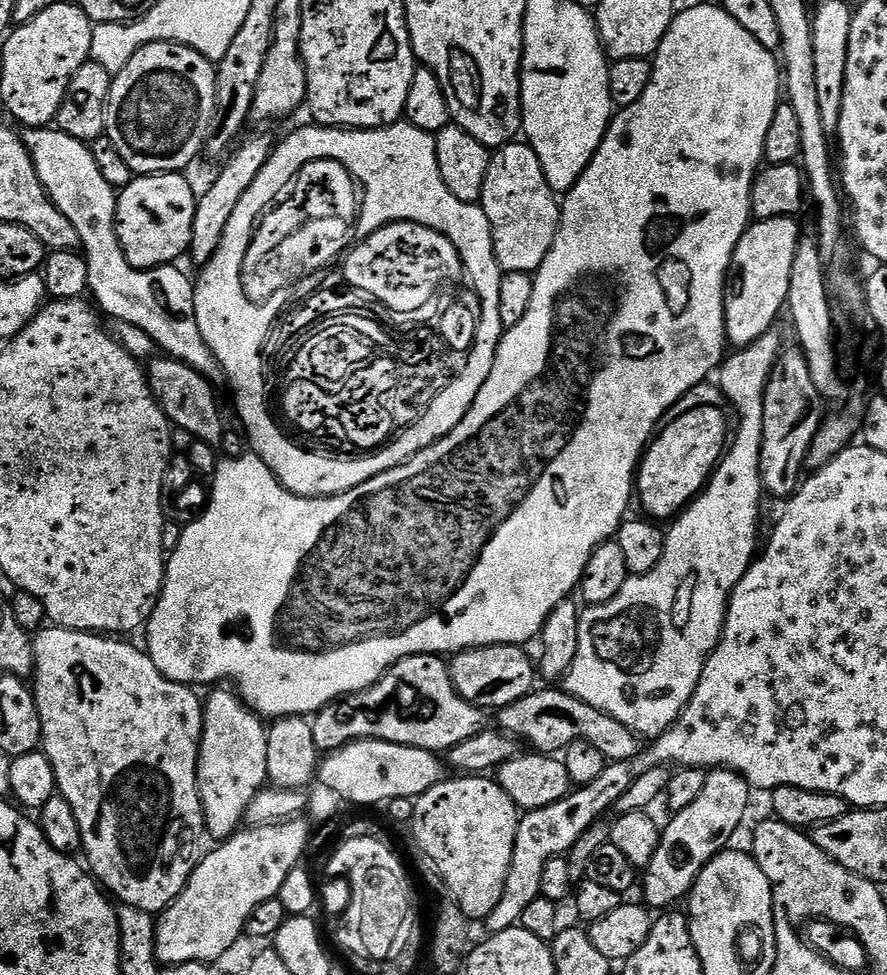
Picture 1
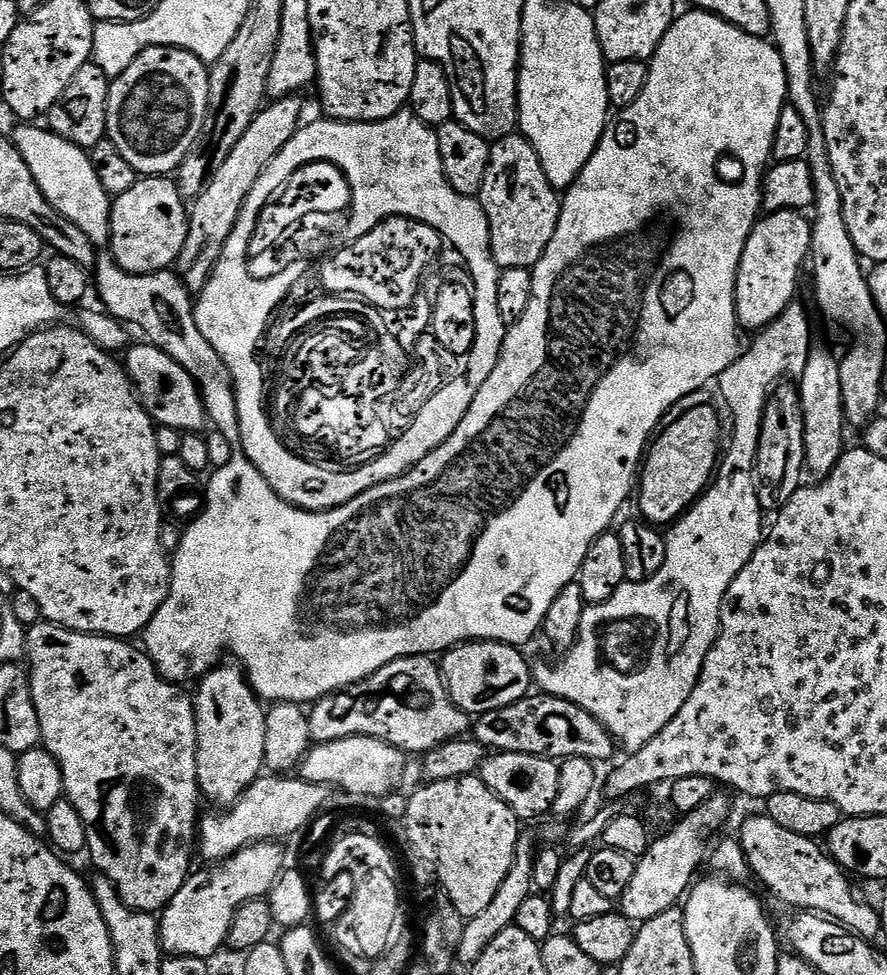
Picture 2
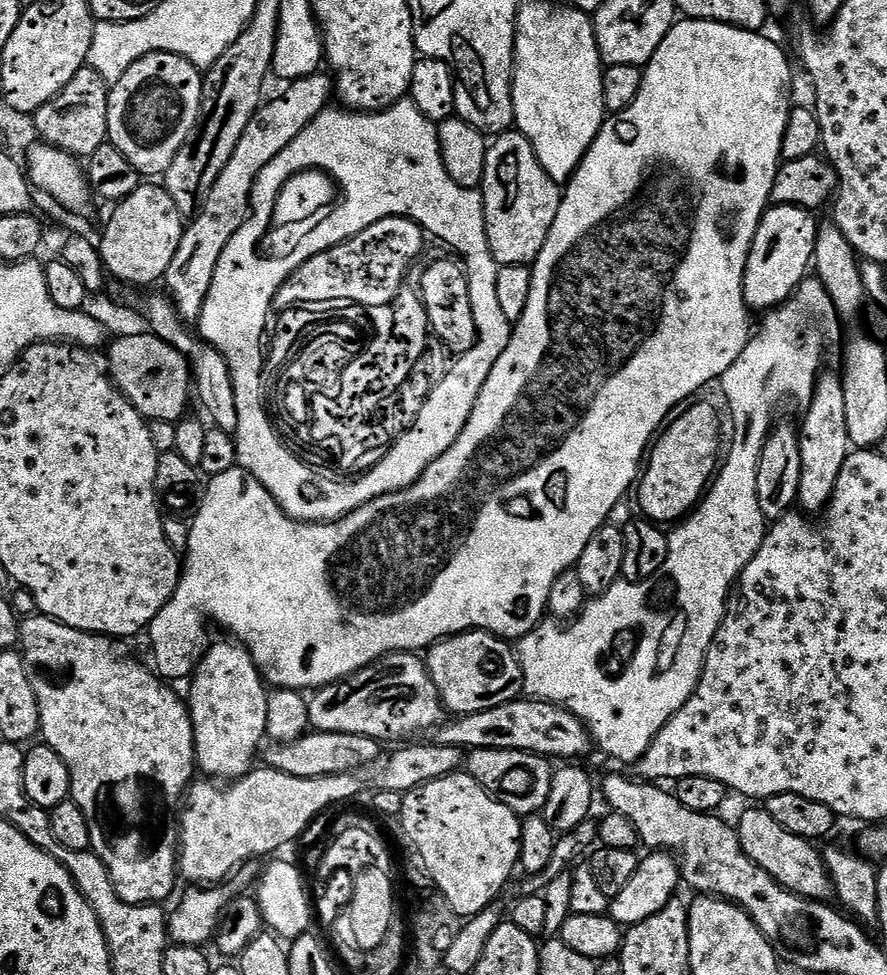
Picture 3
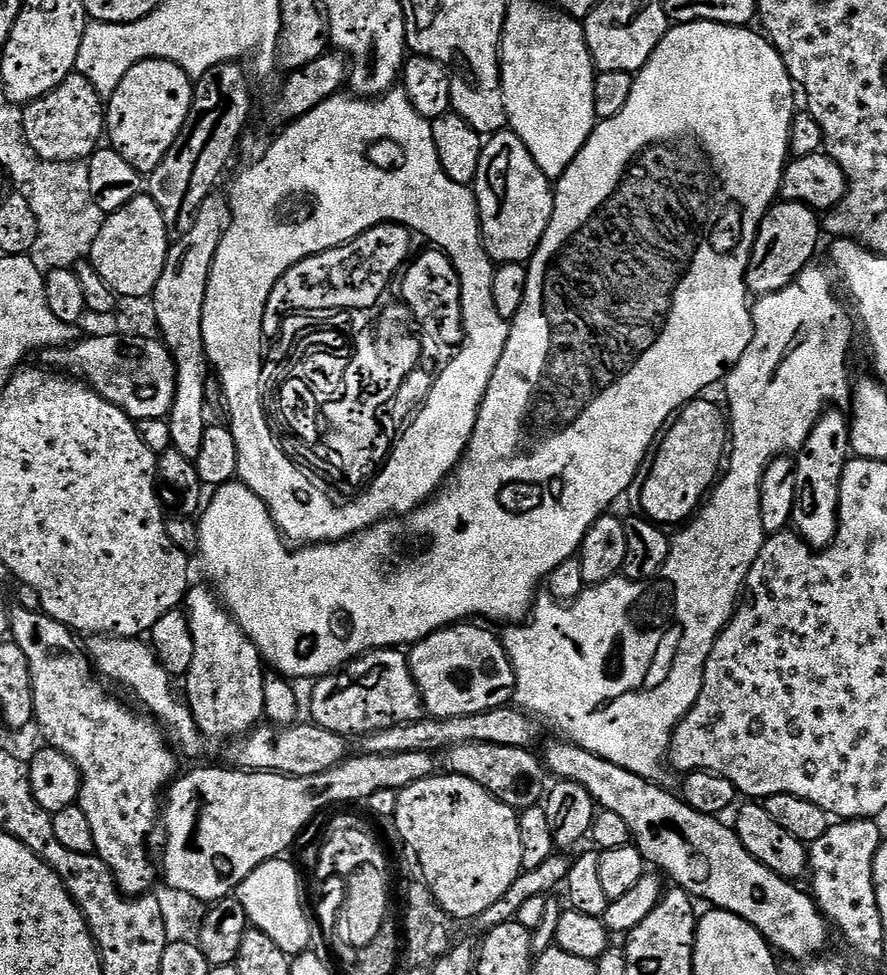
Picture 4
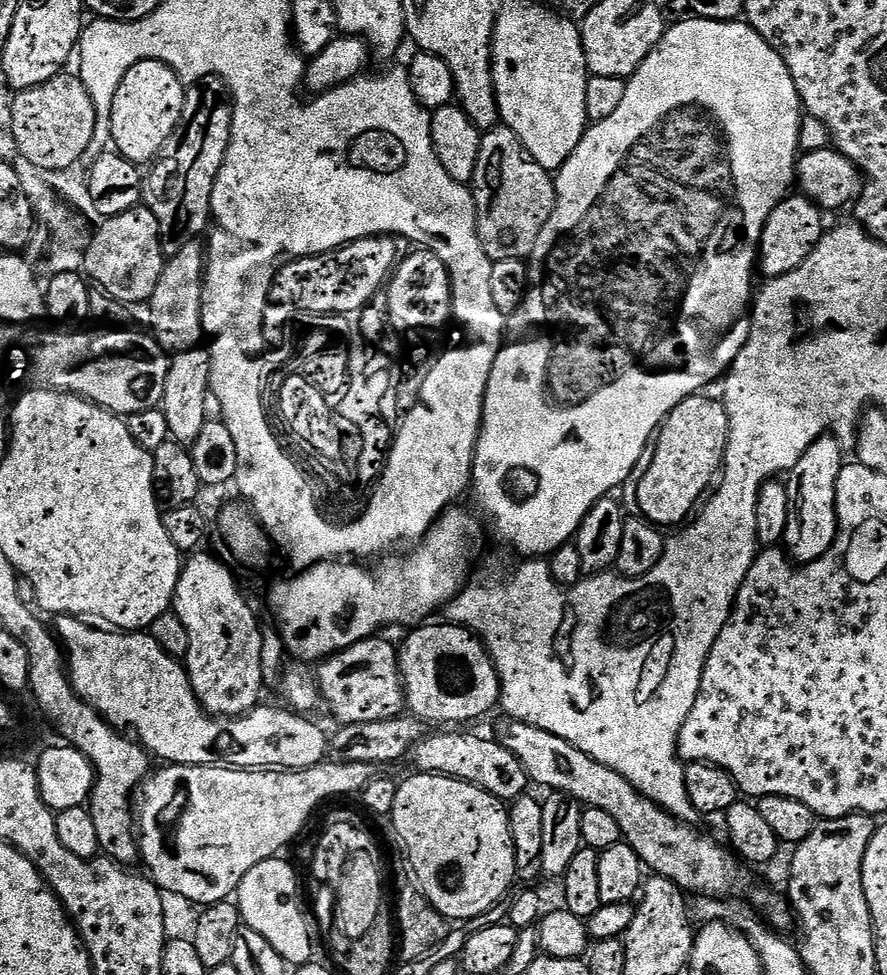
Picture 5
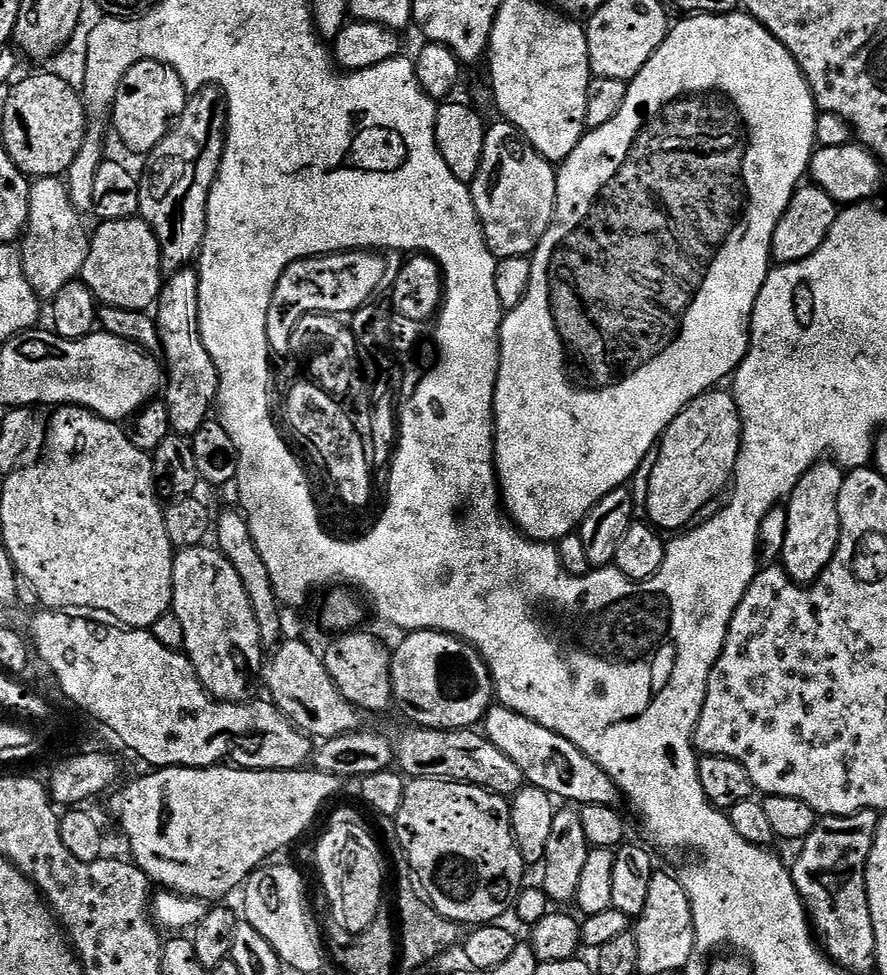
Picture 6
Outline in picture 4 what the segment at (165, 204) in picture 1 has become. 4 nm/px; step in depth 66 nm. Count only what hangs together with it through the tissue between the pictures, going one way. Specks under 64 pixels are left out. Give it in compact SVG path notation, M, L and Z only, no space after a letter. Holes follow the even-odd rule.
M142 194L118 211L105 215L102 230L92 246L90 263L117 297L151 297L168 261L168 220L169 217L150 194Z

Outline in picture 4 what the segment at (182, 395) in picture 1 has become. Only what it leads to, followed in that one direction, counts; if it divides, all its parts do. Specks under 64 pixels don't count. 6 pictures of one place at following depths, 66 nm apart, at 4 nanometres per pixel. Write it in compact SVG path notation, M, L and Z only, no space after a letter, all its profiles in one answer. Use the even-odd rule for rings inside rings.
M89 336L72 347L47 349L43 356L45 365L79 373L89 388L137 422L150 418L163 420L172 410L176 394L176 364L168 345L159 339Z

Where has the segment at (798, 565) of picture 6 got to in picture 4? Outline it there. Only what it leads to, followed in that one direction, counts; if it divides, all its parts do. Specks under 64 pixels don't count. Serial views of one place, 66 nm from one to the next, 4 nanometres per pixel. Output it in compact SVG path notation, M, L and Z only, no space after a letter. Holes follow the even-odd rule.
M825 411L810 430L796 461L794 510L791 527L814 549L828 547L836 539L840 527L840 483L844 467L850 459L849 417L840 412Z

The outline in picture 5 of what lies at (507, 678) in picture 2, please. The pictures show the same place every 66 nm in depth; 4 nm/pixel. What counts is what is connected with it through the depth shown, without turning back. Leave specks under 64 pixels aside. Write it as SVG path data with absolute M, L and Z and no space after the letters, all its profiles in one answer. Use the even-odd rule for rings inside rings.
M451 622L432 623L413 627L404 645L401 643L398 648L400 678L404 682L407 711L432 726L468 726L471 720L486 715L500 703L500 675L496 663L492 661L483 639L472 629Z

